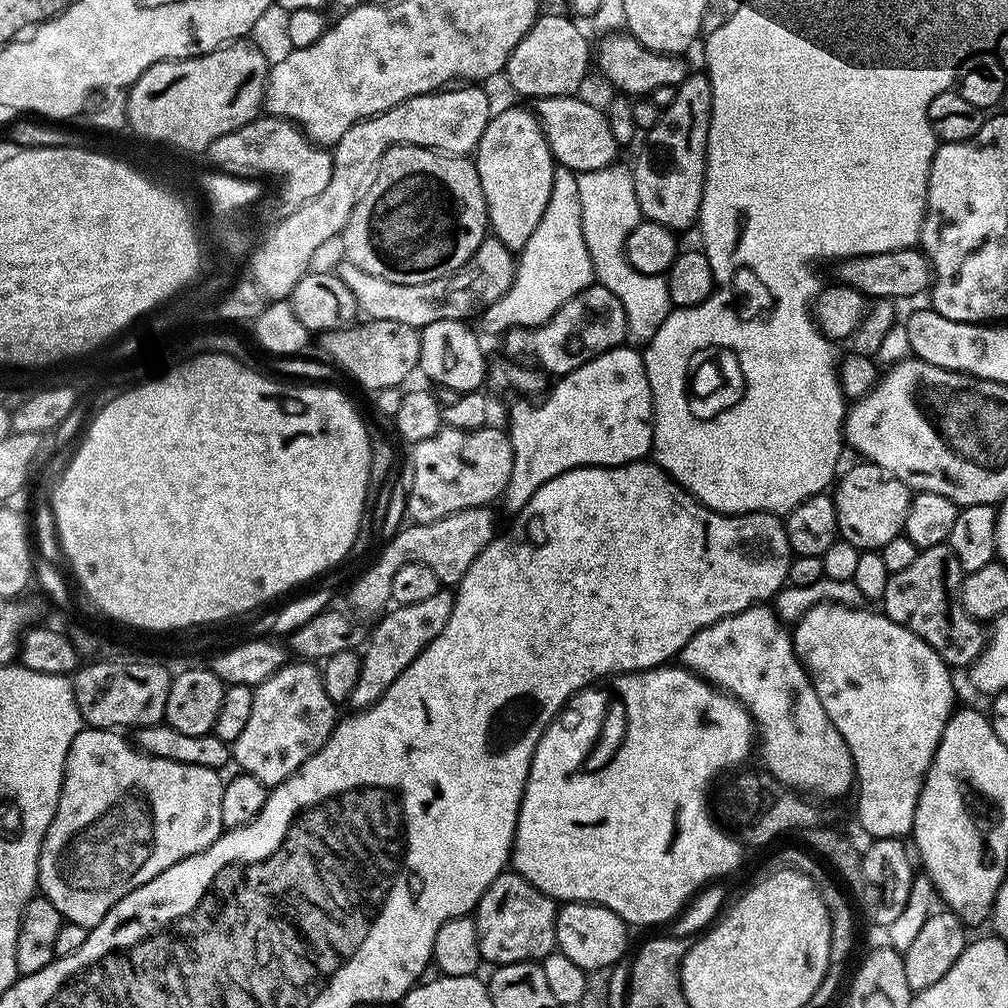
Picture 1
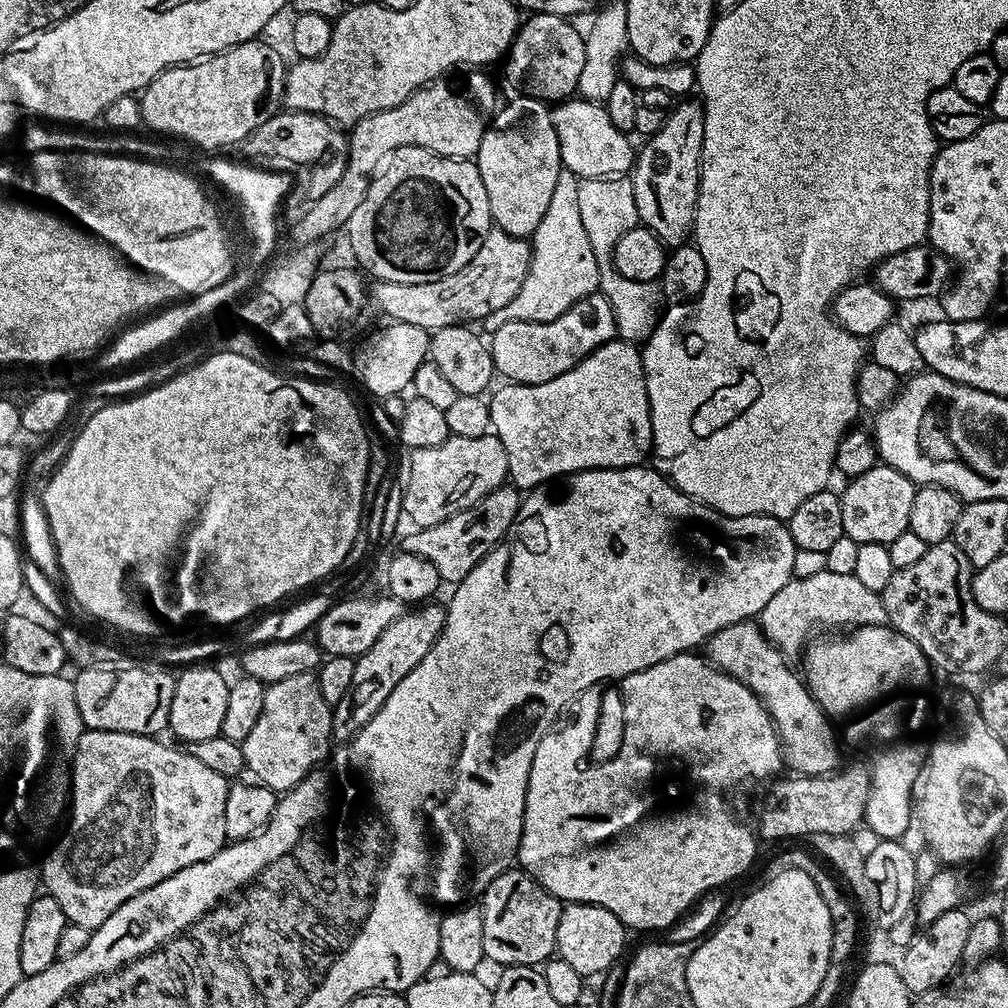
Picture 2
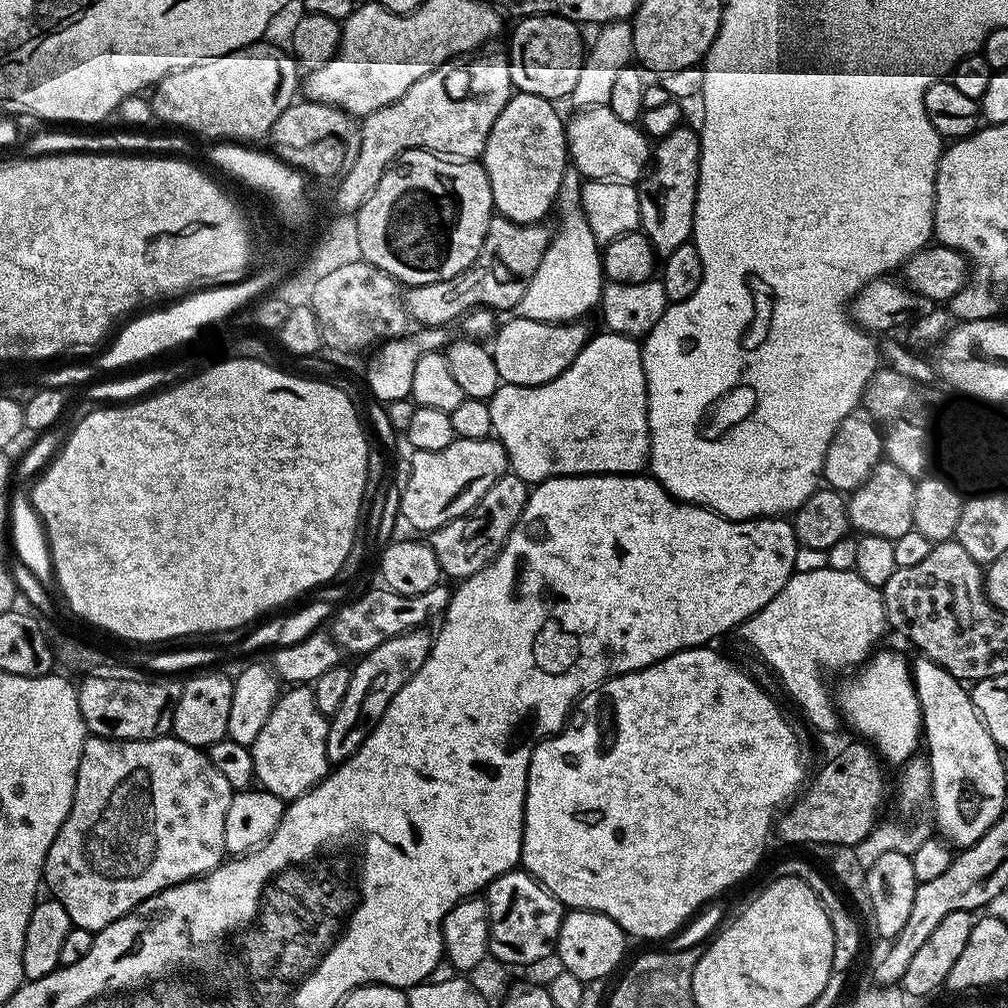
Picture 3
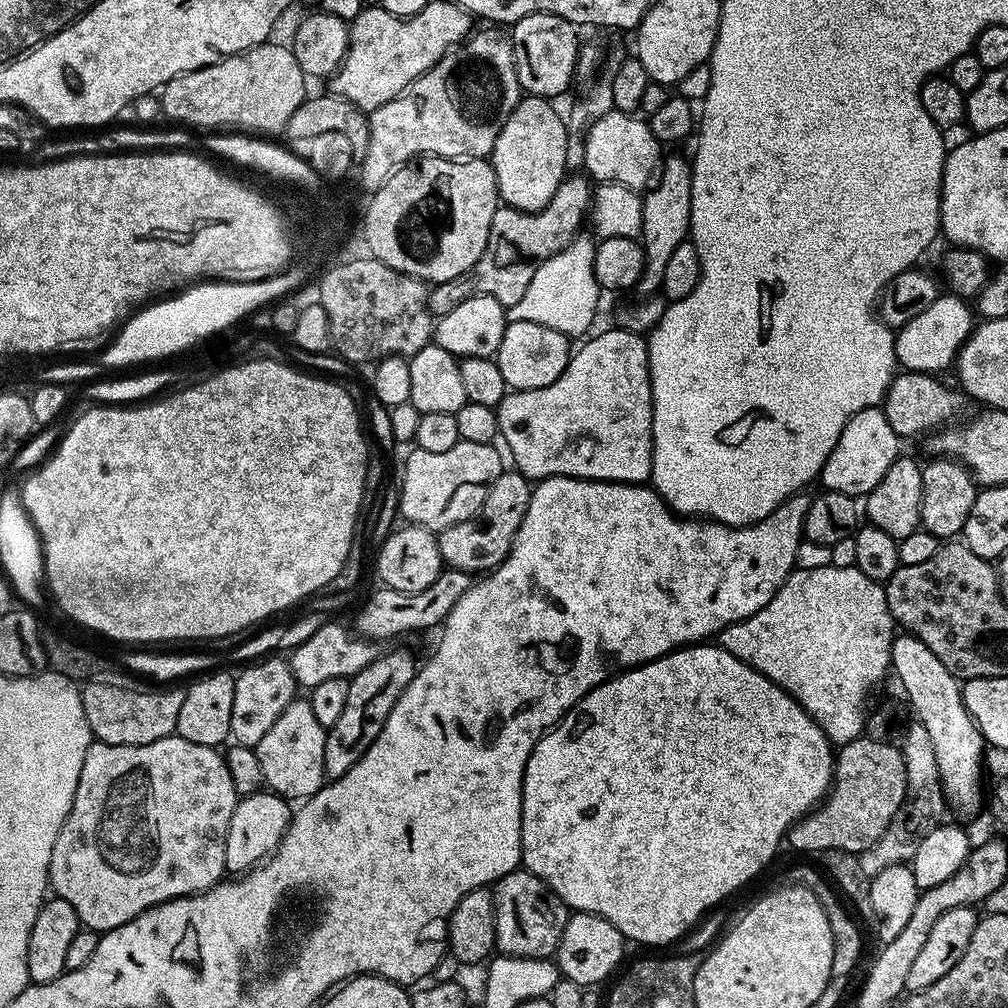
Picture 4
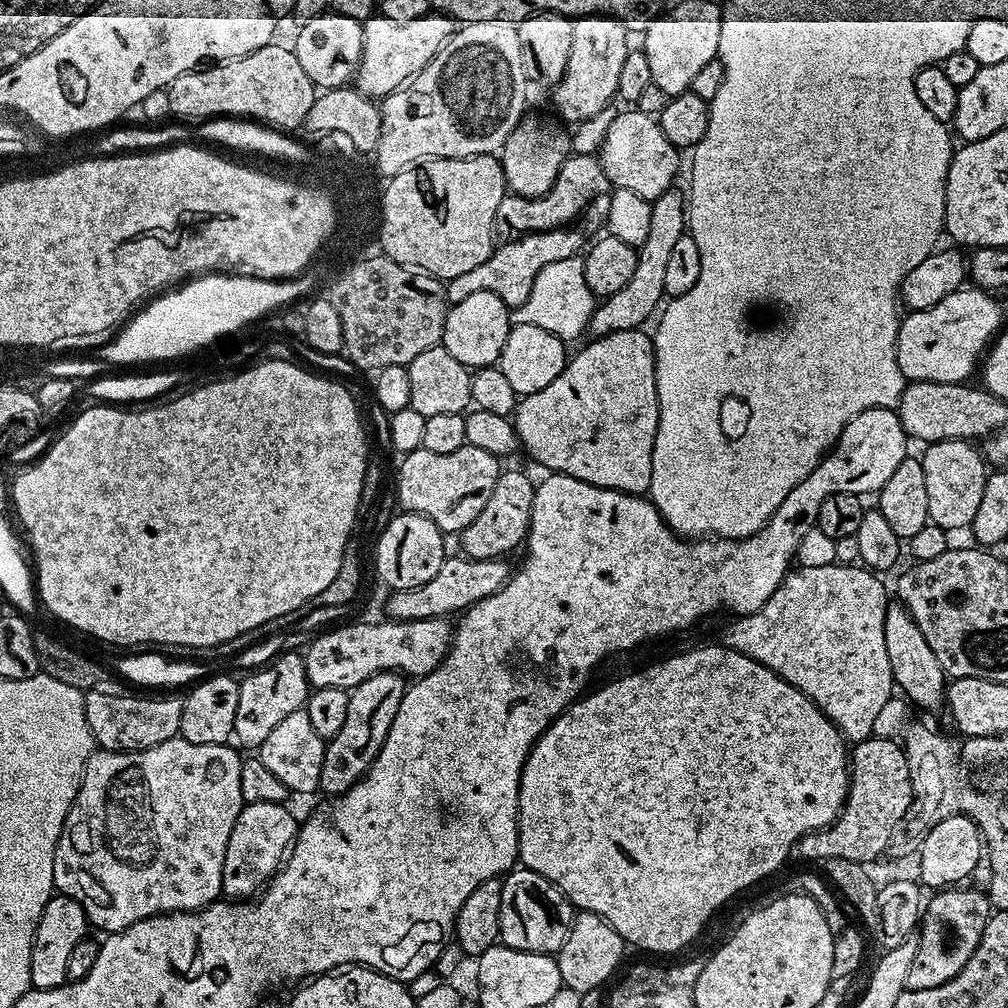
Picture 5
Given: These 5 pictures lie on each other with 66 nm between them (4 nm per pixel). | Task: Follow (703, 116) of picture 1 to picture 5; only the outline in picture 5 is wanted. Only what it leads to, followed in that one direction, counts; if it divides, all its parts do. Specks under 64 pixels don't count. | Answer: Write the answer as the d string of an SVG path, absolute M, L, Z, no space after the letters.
M676 191L663 192L657 200L652 201L650 231L646 242L642 242L642 246L636 254L638 266L634 266L634 275L630 278L630 282L626 282L626 286L622 286L622 290L603 297L597 303L600 305L597 308L595 305L591 309L588 317L588 332L593 337L640 328L648 319L651 321L657 315L658 309L665 299L664 287L666 286L665 275L668 259L672 257L673 247L678 243L678 238L682 238L686 234L686 196L685 193Z

